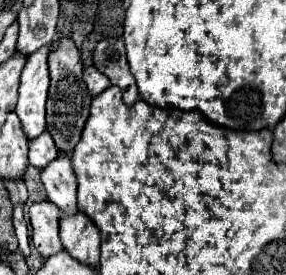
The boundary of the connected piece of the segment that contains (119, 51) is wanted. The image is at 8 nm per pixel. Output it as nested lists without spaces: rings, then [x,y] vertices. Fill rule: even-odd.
[[[107,37],[97,43],[93,51],[93,65],[99,69],[99,73],[107,75],[111,85],[117,85],[123,91],[123,103],[133,105],[139,99],[135,79],[129,71],[127,59],[125,59],[125,47],[121,39]]]

